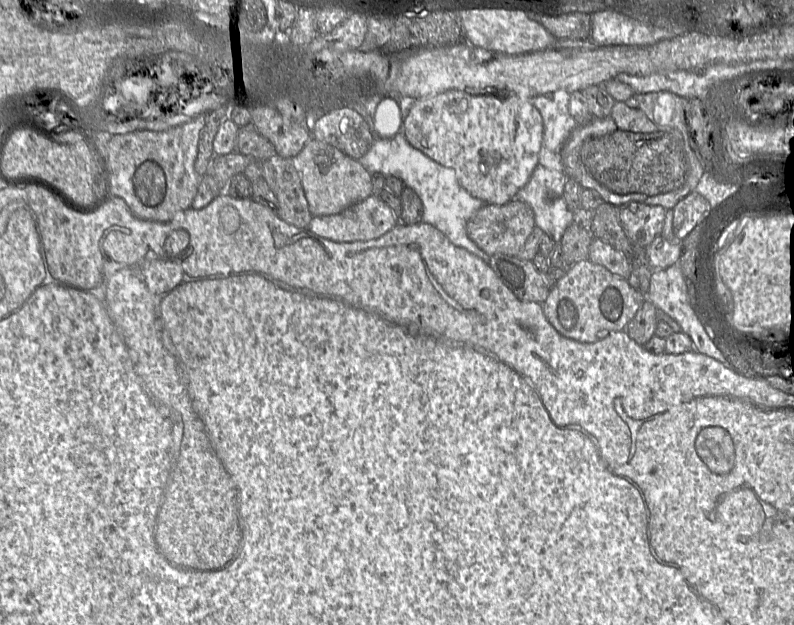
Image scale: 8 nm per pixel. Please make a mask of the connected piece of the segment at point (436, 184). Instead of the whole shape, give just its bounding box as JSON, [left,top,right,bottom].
[358,131,489,263]

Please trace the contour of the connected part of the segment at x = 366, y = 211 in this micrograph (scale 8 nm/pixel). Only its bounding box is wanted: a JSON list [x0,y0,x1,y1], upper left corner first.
[308,194,398,242]

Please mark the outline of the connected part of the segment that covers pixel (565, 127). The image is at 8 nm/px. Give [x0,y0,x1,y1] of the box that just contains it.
[531,90,578,152]

